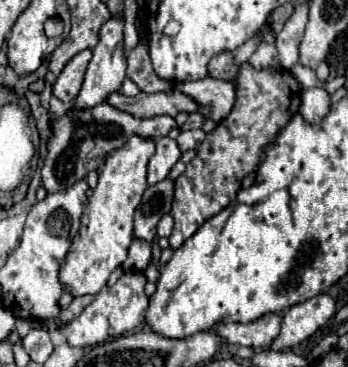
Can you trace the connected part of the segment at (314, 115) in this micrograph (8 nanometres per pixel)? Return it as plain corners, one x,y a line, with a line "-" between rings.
309,88
309,90
303,90
301,94
301,108
299,112
303,114
303,118
307,122
321,122
325,118
325,114
329,112
329,94
323,90
323,88

